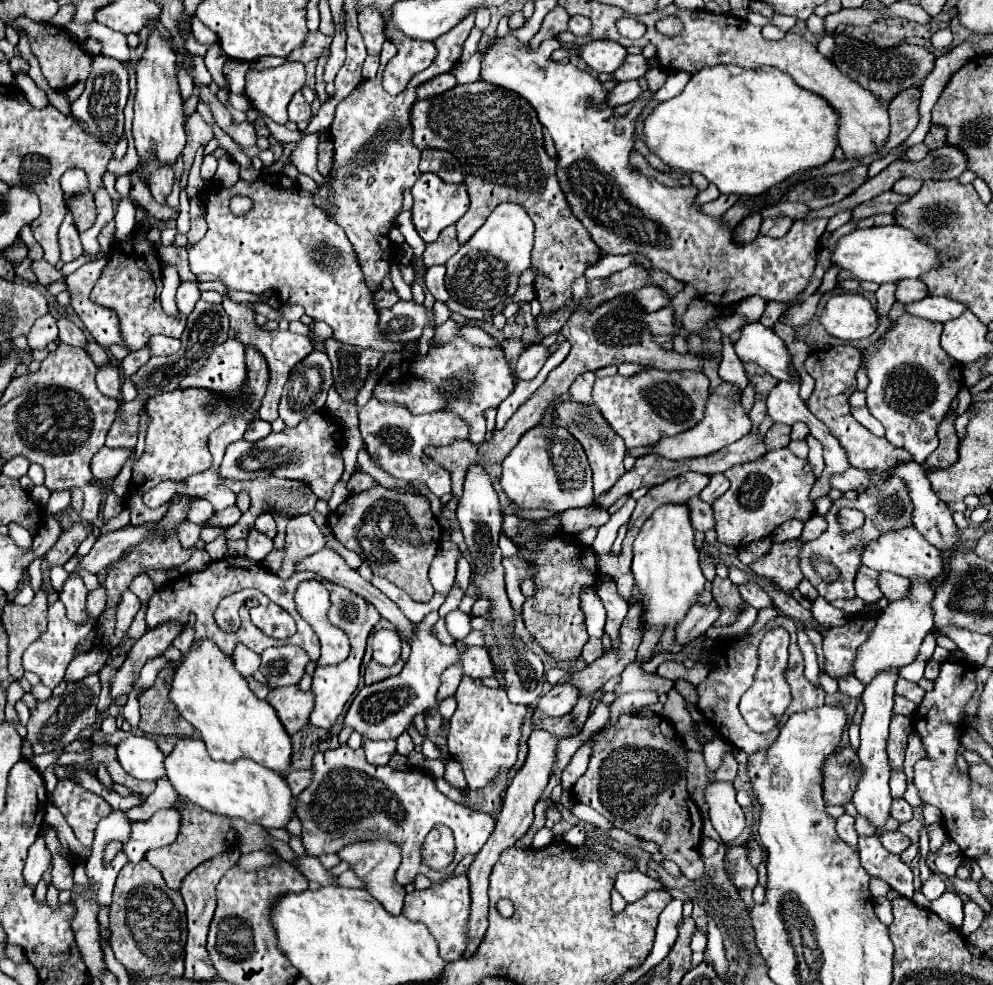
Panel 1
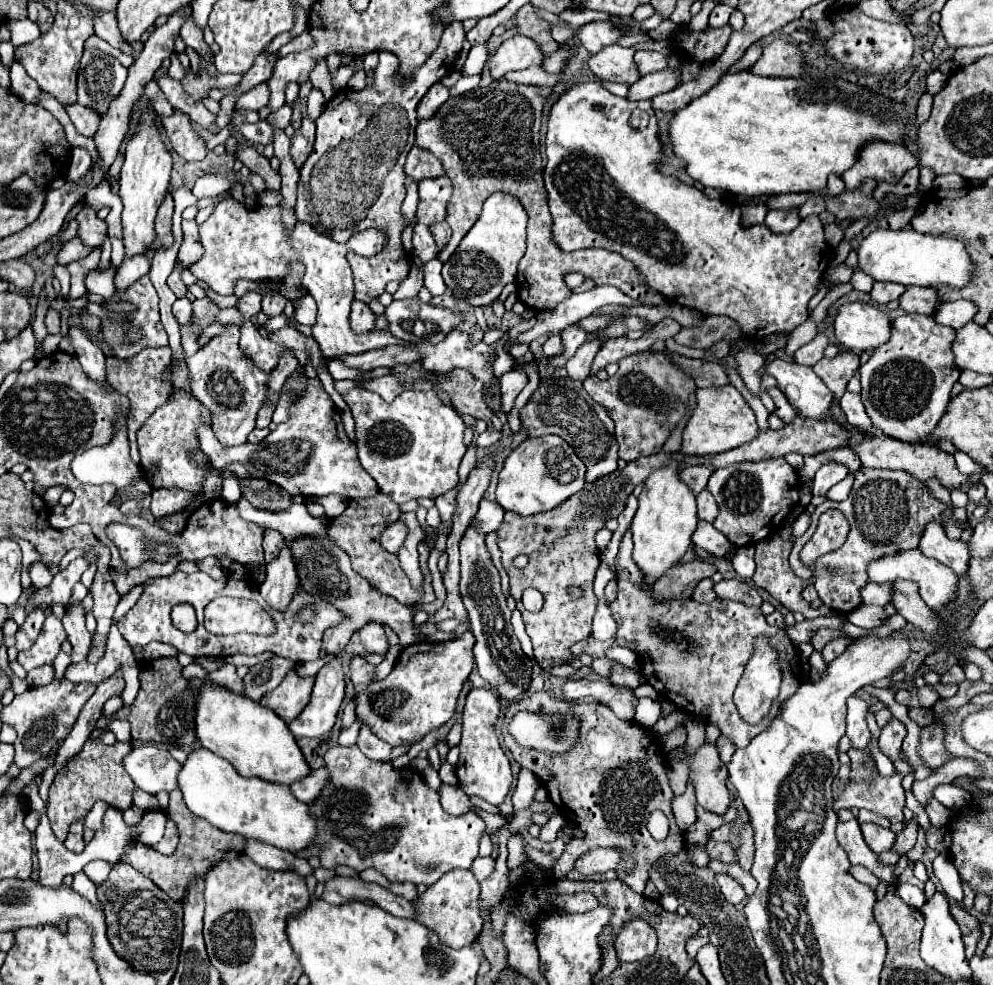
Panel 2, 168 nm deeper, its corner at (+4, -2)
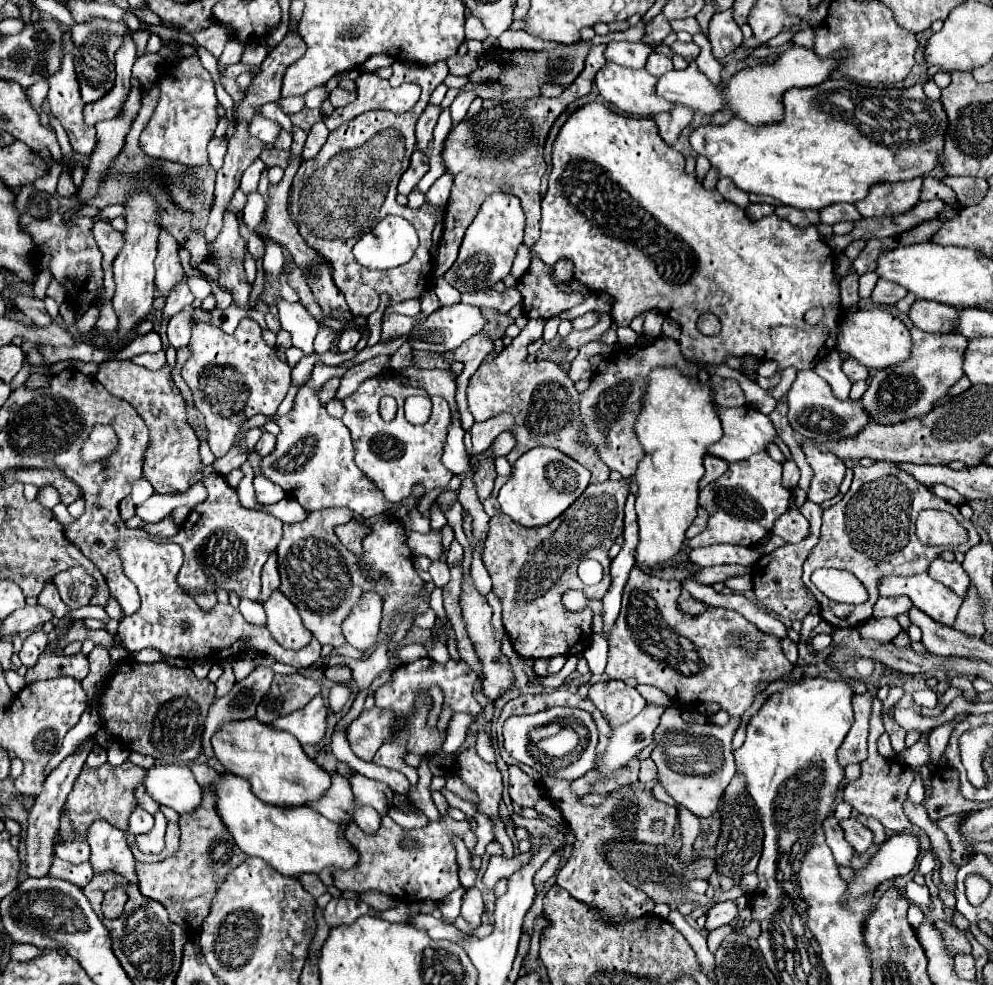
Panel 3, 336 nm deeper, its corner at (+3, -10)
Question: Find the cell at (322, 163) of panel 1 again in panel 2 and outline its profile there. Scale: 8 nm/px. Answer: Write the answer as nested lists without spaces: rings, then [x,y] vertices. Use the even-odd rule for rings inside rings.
[[[306,116],[302,118],[302,128],[296,130],[296,134],[292,136],[292,146],[290,146],[292,160],[296,162],[298,168],[302,168],[304,160],[310,156],[314,148],[314,140],[316,140],[316,124]]]

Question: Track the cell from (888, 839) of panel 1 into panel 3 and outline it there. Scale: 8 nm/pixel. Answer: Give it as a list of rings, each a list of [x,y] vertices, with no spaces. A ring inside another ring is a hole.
[[[847,818],[847,820],[841,820],[839,822],[843,832],[845,832],[845,840],[861,854],[865,852],[871,844],[873,844],[873,834],[867,826],[863,826],[859,820],[855,818]]]

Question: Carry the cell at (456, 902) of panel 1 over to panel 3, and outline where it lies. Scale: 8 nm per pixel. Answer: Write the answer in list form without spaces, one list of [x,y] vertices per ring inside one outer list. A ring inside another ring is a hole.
[[[469,888],[463,896],[463,906],[461,906],[461,916],[477,928],[481,924],[481,914],[483,914],[483,898],[477,888]]]

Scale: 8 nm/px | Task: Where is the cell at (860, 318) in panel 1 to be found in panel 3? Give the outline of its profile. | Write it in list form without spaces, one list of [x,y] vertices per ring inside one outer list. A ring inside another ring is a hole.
[[[873,308],[873,310],[849,312],[845,314],[839,326],[837,350],[847,352],[869,370],[881,370],[881,368],[889,368],[893,364],[905,362],[911,354],[911,348],[913,348],[913,340],[907,326],[887,310]]]

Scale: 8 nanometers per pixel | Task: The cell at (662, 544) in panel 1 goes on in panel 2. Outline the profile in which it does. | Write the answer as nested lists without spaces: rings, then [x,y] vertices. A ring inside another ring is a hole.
[[[668,464],[644,482],[644,490],[638,498],[640,506],[632,520],[632,534],[634,534],[634,552],[632,558],[642,570],[646,580],[660,580],[668,574],[676,564],[680,564],[680,558],[686,554],[690,546],[690,538],[696,530],[698,516],[696,516],[696,496],[686,488],[686,484],[678,478],[678,466]]]

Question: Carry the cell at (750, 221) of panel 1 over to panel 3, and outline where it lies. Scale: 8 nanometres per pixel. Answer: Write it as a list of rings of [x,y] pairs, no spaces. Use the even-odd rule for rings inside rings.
[[[751,202],[745,212],[747,212],[747,216],[751,220],[759,220],[759,218],[763,218],[767,214],[773,214],[773,210],[775,210],[773,204],[755,204],[755,202]]]

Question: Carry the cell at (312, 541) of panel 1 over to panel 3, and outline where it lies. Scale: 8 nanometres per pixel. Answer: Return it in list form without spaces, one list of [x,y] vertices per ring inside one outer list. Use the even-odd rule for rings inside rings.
[[[275,590],[263,606],[267,612],[265,626],[277,644],[289,650],[301,650],[305,644],[309,644],[309,640],[313,640],[309,630],[303,626],[297,608],[279,590]]]

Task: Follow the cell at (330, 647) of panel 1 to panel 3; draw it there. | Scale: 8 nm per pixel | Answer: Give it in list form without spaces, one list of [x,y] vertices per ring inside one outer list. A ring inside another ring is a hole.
[[[329,510],[321,512],[307,512],[307,518],[297,524],[283,524],[283,538],[277,544],[277,564],[279,564],[279,576],[281,576],[281,594],[289,598],[295,608],[299,610],[305,628],[321,642],[321,644],[331,644],[331,646],[341,646],[345,644],[345,638],[341,634],[341,622],[345,616],[351,612],[351,608],[357,604],[359,596],[365,590],[375,590],[383,596],[383,632],[387,636],[393,636],[399,622],[403,620],[405,612],[415,608],[417,614],[423,614],[429,606],[429,598],[421,598],[421,586],[423,580],[413,568],[413,554],[405,544],[405,534],[401,534],[401,524],[395,518],[383,518],[371,524],[367,536],[363,538],[363,552],[361,556],[355,556],[349,552],[339,538],[333,532],[333,514]]]

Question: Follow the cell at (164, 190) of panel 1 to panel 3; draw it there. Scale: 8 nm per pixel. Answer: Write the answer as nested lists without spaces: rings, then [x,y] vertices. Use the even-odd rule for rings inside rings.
[[[161,230],[158,237],[155,268],[157,268],[157,274],[155,274],[157,292],[159,292],[159,296],[167,298],[171,294],[173,286],[183,276],[183,267],[178,255],[178,243],[167,230]]]

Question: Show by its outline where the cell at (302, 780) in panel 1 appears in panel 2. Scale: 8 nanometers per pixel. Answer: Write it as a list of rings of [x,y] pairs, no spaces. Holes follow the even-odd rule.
[[[318,768],[312,774],[308,774],[304,780],[296,780],[290,784],[292,794],[304,802],[304,804],[312,804],[316,800],[316,796],[320,794],[320,790],[324,788],[328,780],[328,770],[326,768]]]

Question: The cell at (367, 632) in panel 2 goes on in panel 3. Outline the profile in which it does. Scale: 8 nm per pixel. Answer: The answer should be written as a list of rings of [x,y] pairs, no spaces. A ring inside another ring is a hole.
[[[363,592],[359,604],[341,624],[345,640],[359,650],[369,650],[371,646],[375,646],[381,624],[381,610],[381,596],[377,596],[375,592]]]

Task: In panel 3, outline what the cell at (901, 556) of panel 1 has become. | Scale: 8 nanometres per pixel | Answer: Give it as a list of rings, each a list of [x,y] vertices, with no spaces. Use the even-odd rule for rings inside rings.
[[[915,574],[909,578],[887,576],[881,582],[879,592],[881,596],[909,596],[921,612],[945,626],[951,626],[955,622],[957,612],[963,604],[961,596],[957,596],[941,582],[929,578],[929,574]]]

